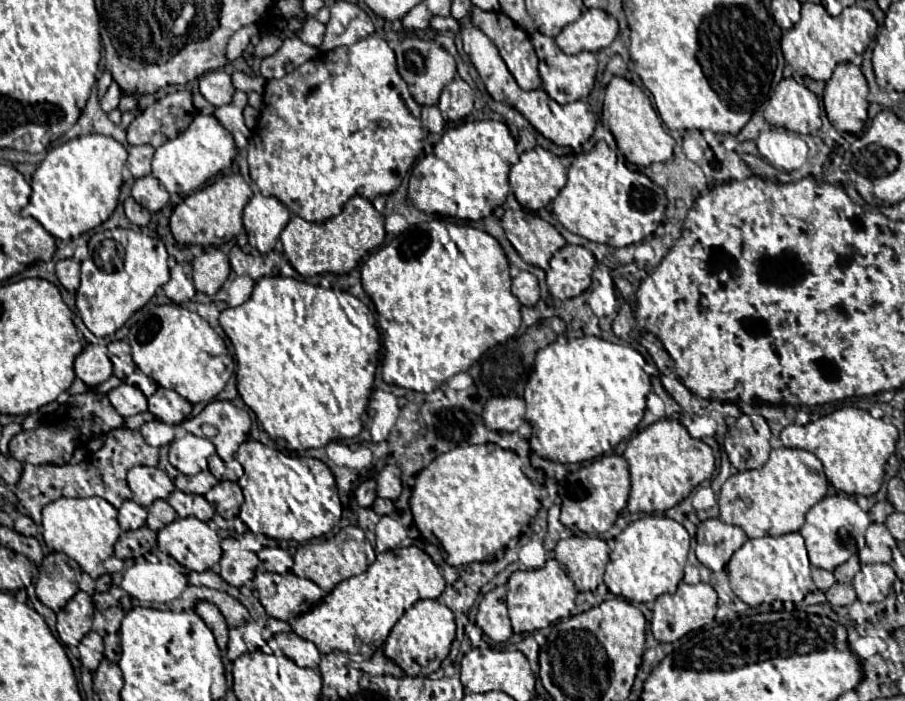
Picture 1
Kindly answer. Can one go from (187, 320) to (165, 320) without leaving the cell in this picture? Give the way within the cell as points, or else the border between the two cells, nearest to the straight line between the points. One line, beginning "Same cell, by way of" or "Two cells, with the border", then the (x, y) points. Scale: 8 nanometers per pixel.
Same cell, by way of (184, 327)

